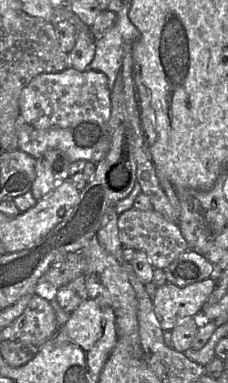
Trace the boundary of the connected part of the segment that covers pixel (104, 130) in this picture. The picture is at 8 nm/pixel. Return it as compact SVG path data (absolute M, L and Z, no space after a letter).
M70 66L61 72L37 75L20 95L16 120L18 149L34 159L47 150L58 149L67 154L71 163L82 159L97 164L111 145L110 94L107 76L100 71L78 71Z

